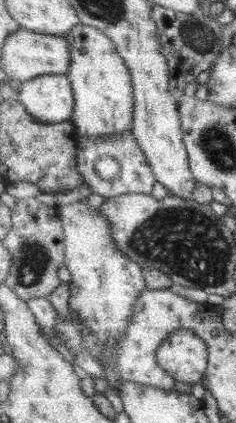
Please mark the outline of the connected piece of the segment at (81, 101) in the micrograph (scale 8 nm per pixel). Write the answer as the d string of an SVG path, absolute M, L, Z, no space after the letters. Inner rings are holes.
M80 23L68 36L73 65L69 78L73 81L77 107L72 122L79 129L78 138L117 135L135 128L137 100L133 74L117 50L113 37L102 29Z

